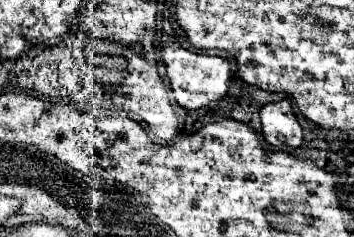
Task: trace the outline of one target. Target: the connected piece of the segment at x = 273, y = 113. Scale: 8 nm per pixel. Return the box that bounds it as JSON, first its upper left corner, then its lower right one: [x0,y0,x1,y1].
[260,100,302,148]

